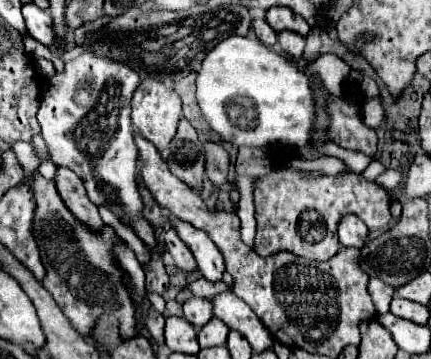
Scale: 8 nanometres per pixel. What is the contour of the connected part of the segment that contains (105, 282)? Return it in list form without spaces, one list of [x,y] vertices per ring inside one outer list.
[[[39,173],[33,177],[33,193],[37,199],[35,225],[33,235],[37,239],[41,261],[45,265],[43,287],[57,301],[65,317],[73,323],[73,327],[85,337],[93,337],[93,329],[97,325],[97,317],[113,315],[119,321],[119,337],[131,339],[135,335],[135,303],[123,285],[121,269],[115,265],[113,243],[121,241],[111,227],[103,227],[101,233],[89,231],[81,225],[61,201],[55,183],[37,183]]]

